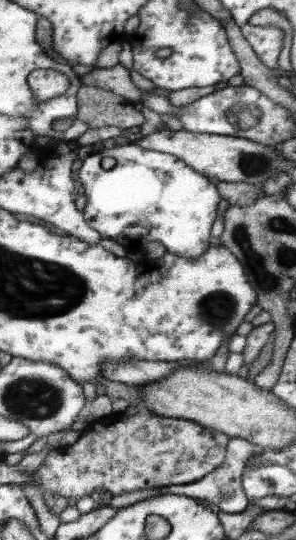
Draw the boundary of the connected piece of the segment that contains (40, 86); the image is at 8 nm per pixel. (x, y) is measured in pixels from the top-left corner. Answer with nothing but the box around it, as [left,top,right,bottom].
[28,70,70,101]

